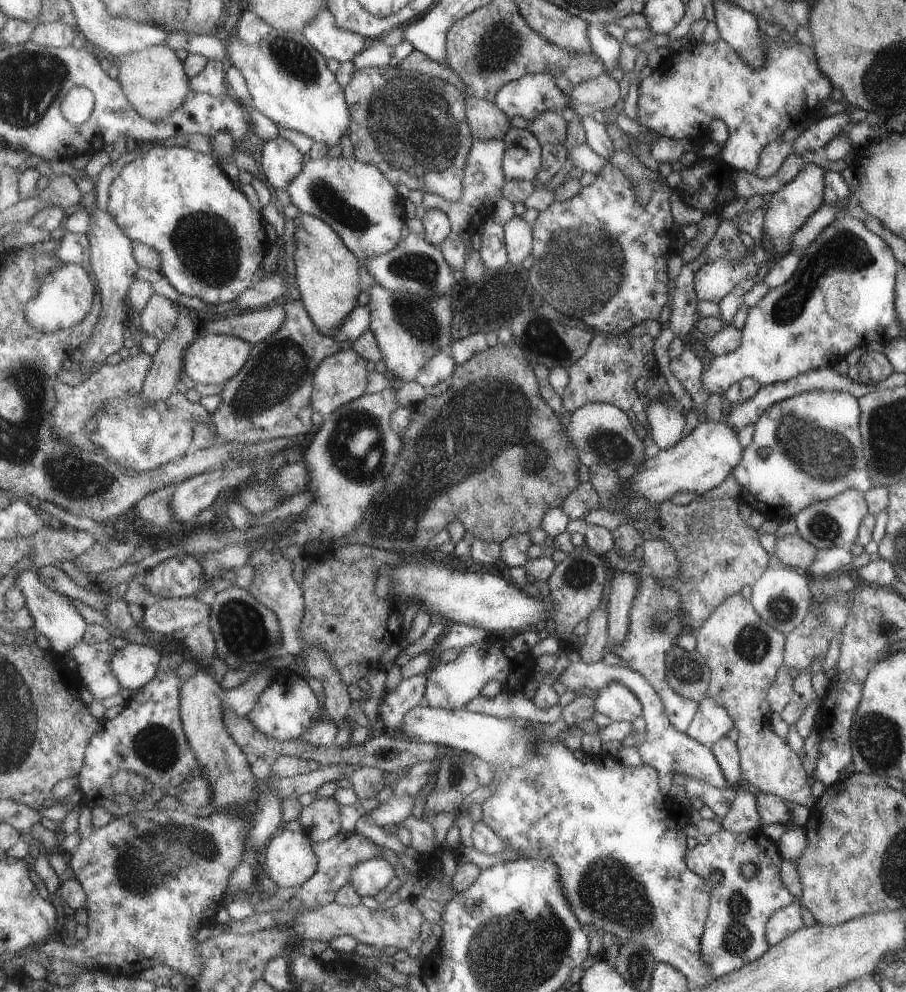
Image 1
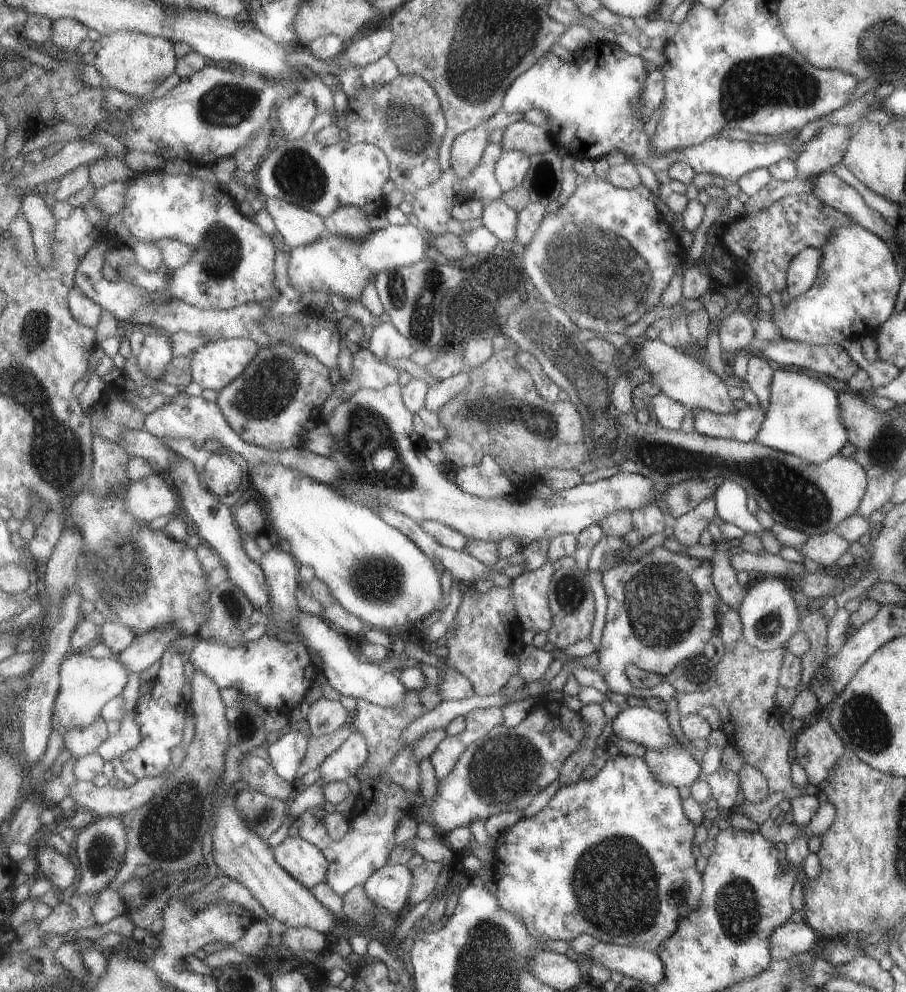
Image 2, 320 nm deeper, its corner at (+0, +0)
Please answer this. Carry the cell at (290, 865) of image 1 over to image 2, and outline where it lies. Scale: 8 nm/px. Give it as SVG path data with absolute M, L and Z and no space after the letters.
M286 837L284 841L273 848L277 862L280 863L289 874L293 875L301 884L312 889L326 880L330 862L325 858L324 852L312 842L306 841L303 837Z

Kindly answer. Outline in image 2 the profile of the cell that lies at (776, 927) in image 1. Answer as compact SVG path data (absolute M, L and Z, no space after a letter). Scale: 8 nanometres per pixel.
M799 919L795 922L784 922L772 934L771 953L773 959L789 959L797 953L811 950L817 942L818 935L812 927Z

